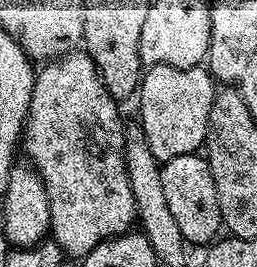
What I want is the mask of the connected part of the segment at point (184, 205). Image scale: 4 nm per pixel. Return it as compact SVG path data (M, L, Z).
M198 153L181 155L180 157L172 157L171 159L165 160L161 164L161 169L160 185L164 185L164 197L168 200L168 210L172 213L174 220L176 220L176 226L180 228L183 240L190 245L193 245L193 243L209 245L215 242L219 238L224 224L222 221L220 201L216 197L216 181L212 181L209 162Z

